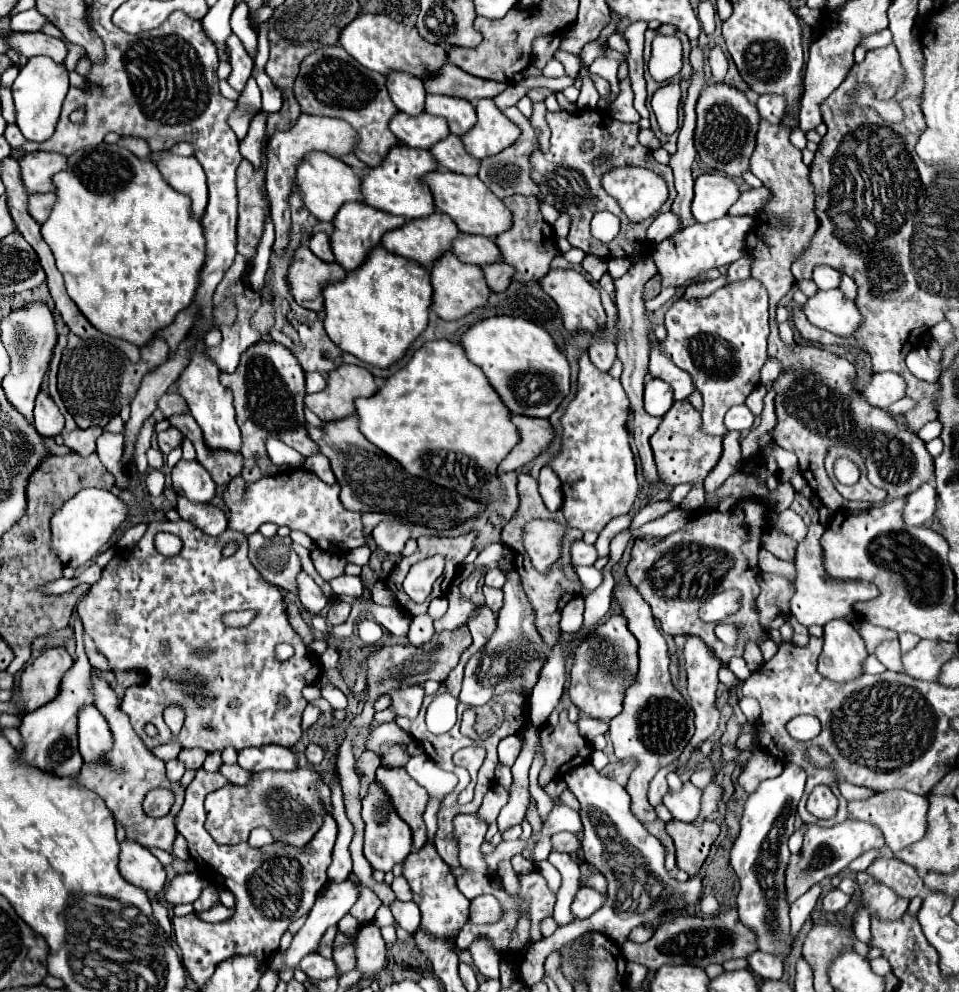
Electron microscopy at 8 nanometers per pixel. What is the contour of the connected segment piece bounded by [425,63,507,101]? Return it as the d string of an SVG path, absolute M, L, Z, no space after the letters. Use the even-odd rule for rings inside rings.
M445 63L445 67L441 69L441 73L437 73L437 77L425 81L427 93L459 97L459 99L467 99L467 101L475 101L475 99L483 99L483 97L495 97L505 87L507 87L507 83L473 77L451 63Z

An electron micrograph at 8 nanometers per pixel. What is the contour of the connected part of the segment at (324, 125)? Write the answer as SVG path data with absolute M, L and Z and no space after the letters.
M301 113L297 123L289 131L277 131L269 139L269 147L267 147L267 183L265 185L267 185L267 195L269 195L269 201L271 201L271 219L273 219L273 225L275 225L275 245L273 245L275 253L283 253L285 247L289 245L289 221L291 221L289 197L293 193L291 183L293 183L293 173L297 171L297 165L311 151L323 151L323 153L333 155L333 157L353 153L357 139L359 137L357 137L355 129L349 123L345 123L341 119L315 117L315 115L307 115L307 113Z

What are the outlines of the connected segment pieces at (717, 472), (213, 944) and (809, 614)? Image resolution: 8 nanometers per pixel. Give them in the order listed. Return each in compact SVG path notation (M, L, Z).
M729 431L725 435L725 439L723 439L723 455L717 461L717 465L713 467L713 473L709 473L709 477L705 477L705 495L707 495L705 507L707 509L715 509L717 507L717 503L713 501L715 489L721 487L721 483L729 475L733 475L739 469L741 461L743 461L739 441L741 441L741 433L737 433L737 431Z
M221 765L219 773L209 773L203 767L197 769L191 785L185 789L185 803L177 813L175 827L187 839L189 853L195 857L197 869L207 873L207 877L215 877L235 895L235 915L225 923L205 923L195 913L173 917L175 941L181 949L183 965L191 975L213 975L215 965L233 955L255 955L259 961L267 961L279 949L279 939L291 925L293 917L299 919L307 915L319 891L327 885L327 867L331 865L331 851L337 837L337 823L329 815L323 819L313 841L303 849L295 849L285 843L273 843L261 849L253 849L247 843L217 845L211 835L207 835L203 827L203 799L207 793L221 789L229 781L245 785L249 783L249 775L251 773L239 765Z
M811 523L809 533L805 541L799 543L797 547L797 557L795 557L795 567L797 567L797 577L795 577L795 593L791 597L791 615L805 627L811 625L827 625L833 619L845 619L847 615L853 615L853 605L857 601L871 601L879 595L879 589L873 583L867 581L841 581L841 579L831 579L825 569L823 569L823 551L819 545L819 539L823 535L823 525L821 523Z

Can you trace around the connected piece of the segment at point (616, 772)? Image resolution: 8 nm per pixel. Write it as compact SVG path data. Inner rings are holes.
M617 761L617 763L609 763L601 773L603 775L607 775L607 777L611 777L611 779L615 779L617 783L621 783L621 785L627 785L627 781L629 781L629 775L631 775L631 771L635 769L635 761Z

